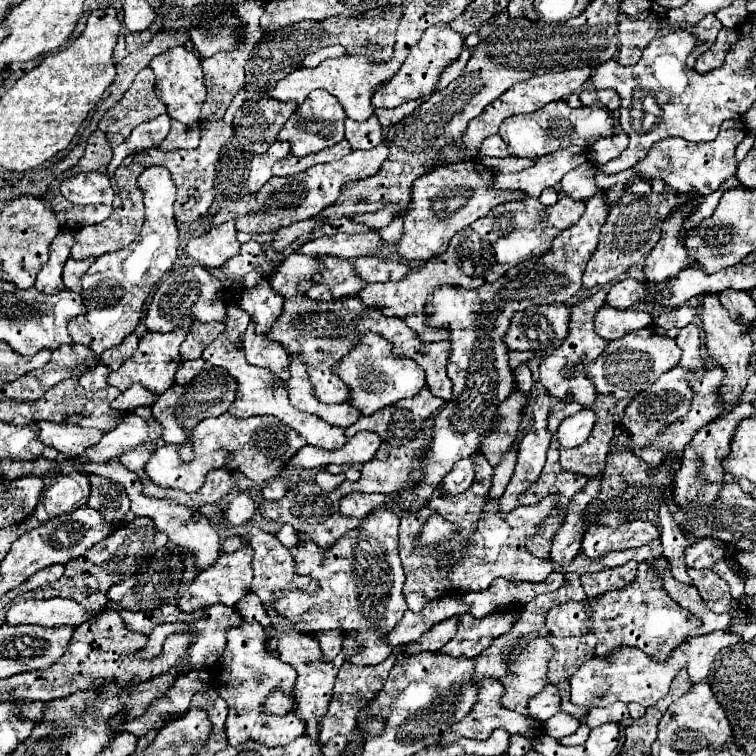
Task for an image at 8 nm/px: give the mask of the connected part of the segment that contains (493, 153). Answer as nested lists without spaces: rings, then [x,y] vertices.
[[[499,135],[487,137],[487,139],[483,141],[483,145],[479,145],[479,153],[481,153],[481,155],[489,155],[489,157],[507,157],[507,155],[509,155],[507,145],[501,141]]]

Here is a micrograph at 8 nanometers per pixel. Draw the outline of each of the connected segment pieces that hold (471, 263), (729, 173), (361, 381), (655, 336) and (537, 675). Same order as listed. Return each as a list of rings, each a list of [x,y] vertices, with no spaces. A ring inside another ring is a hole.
[[[525,197],[521,201],[509,201],[493,207],[485,217],[477,219],[473,225],[461,229],[461,233],[453,235],[449,249],[433,261],[427,261],[419,267],[413,267],[409,275],[401,281],[389,283],[371,283],[359,293],[365,305],[381,309],[389,317],[405,317],[413,313],[423,313],[429,293],[441,285],[459,285],[465,289],[475,289],[481,285],[489,285],[497,281],[497,277],[505,275],[511,267],[531,259],[545,255],[551,249],[551,241],[569,225],[575,225],[585,211],[583,201],[575,201],[571,197],[559,199],[555,205],[543,205],[539,199]]]
[[[728,119],[723,123],[717,139],[711,143],[691,143],[685,139],[661,139],[653,145],[649,155],[635,165],[639,173],[647,179],[663,179],[671,189],[679,193],[699,193],[709,195],[721,187],[723,181],[735,177],[737,161],[735,161],[735,147],[745,139],[747,129],[741,119]]]
[[[363,333],[359,337],[359,343],[353,347],[353,351],[339,359],[337,375],[349,387],[349,405],[353,405],[361,415],[373,415],[385,405],[413,397],[425,385],[423,369],[413,359],[393,353],[389,341],[377,333]]]
[[[643,327],[639,331],[627,333],[621,339],[609,341],[601,357],[595,361],[583,361],[585,375],[593,381],[595,389],[603,395],[615,395],[617,399],[635,397],[645,391],[647,385],[655,383],[665,371],[673,369],[681,359],[681,349],[673,339],[663,333],[657,333],[653,327]]]
[[[533,639],[525,649],[511,653],[509,671],[499,681],[505,687],[501,705],[529,717],[527,701],[543,691],[547,685],[547,663],[553,657],[553,647],[547,639]]]

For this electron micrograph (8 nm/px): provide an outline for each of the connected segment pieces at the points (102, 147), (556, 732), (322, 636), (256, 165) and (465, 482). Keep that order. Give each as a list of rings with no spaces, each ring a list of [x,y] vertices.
[[[97,129],[91,133],[91,137],[87,139],[87,149],[85,155],[81,157],[81,161],[67,171],[69,177],[77,175],[77,173],[85,173],[85,171],[107,171],[107,165],[111,161],[111,145],[107,141],[107,133]]]
[[[559,711],[551,719],[547,719],[545,725],[543,725],[543,731],[547,735],[551,735],[553,739],[557,739],[557,741],[563,739],[563,737],[567,737],[567,735],[571,735],[571,733],[575,733],[577,729],[579,729],[579,721],[573,719],[573,717],[569,717],[563,711]]]
[[[317,631],[317,633],[311,633],[311,637],[315,637],[321,645],[323,661],[331,661],[333,657],[337,657],[341,653],[341,647],[343,647],[341,631]]]
[[[277,141],[273,143],[275,149],[267,149],[265,153],[255,153],[251,157],[249,169],[247,169],[247,181],[251,183],[251,189],[261,189],[269,179],[271,179],[271,167],[275,161],[283,159],[285,155],[289,155],[289,143],[285,141]]]
[[[461,459],[453,465],[453,469],[445,475],[445,479],[441,481],[441,491],[447,495],[455,495],[455,493],[463,493],[471,487],[473,483],[473,475],[475,475],[475,465],[473,459]]]

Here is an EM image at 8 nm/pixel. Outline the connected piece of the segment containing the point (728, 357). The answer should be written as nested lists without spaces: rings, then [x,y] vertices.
[[[707,293],[701,299],[701,327],[703,327],[703,333],[705,333],[707,355],[719,367],[723,367],[723,371],[725,371],[725,379],[723,379],[721,389],[719,389],[719,401],[735,405],[737,397],[743,393],[743,389],[747,385],[747,379],[751,375],[751,371],[747,371],[747,367],[751,363],[751,345],[753,345],[753,341],[751,341],[749,333],[745,333],[745,325],[735,323],[729,317],[727,309],[719,303],[715,293]]]

